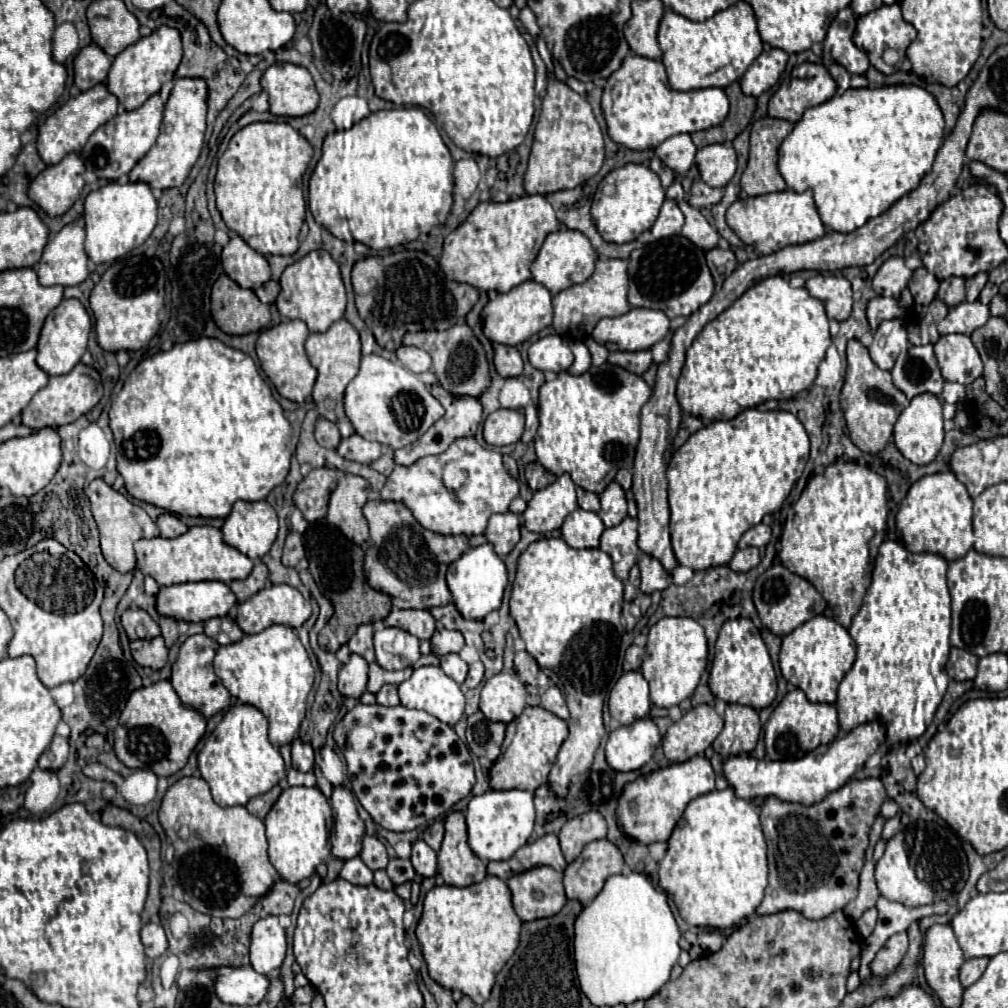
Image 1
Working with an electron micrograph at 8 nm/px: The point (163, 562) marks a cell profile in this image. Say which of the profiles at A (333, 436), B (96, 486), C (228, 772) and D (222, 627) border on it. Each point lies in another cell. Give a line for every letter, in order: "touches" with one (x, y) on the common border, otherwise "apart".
A: apart
B: touches (134, 548)
C: apart
D: apart

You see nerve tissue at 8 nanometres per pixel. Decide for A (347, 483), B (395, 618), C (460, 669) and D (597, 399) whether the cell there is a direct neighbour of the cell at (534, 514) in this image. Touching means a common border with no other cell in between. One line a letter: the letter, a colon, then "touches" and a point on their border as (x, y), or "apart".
A: apart
B: apart
C: apart
D: touches (570, 477)

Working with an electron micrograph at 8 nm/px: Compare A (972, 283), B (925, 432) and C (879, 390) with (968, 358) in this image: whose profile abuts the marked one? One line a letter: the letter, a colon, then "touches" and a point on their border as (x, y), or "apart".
A: apart
B: apart
C: apart

